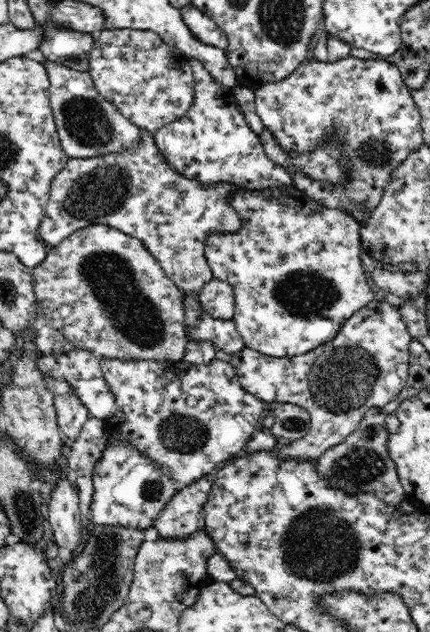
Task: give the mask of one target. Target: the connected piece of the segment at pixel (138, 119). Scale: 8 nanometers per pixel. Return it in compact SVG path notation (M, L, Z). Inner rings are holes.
M102 29L87 56L87 70L97 91L146 133L175 122L192 106L196 80L190 58L176 47L165 44L154 31Z

